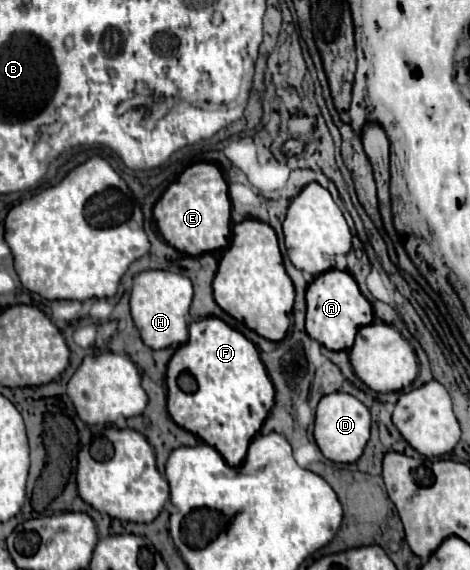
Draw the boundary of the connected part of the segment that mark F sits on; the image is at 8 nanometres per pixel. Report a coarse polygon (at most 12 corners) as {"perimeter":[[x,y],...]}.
{"perimeter":[[214,316],[166,370],[168,412],[230,466],[274,406],[256,346]]}

